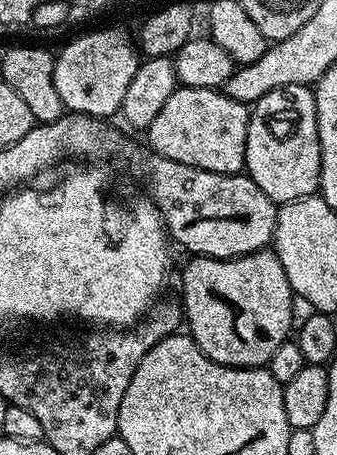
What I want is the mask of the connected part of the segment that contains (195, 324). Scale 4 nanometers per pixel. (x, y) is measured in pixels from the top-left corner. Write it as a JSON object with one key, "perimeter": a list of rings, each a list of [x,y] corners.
{"perimeter":[[[265,248],[241,258],[196,256],[191,261],[184,270],[184,298],[182,297],[182,314],[186,319],[187,333],[191,334],[198,348],[202,348],[204,355],[212,362],[241,368],[267,367],[270,356],[278,352],[283,342],[289,341],[294,330],[294,295],[290,280],[286,280],[282,260],[278,260],[278,256],[271,249]]]}

